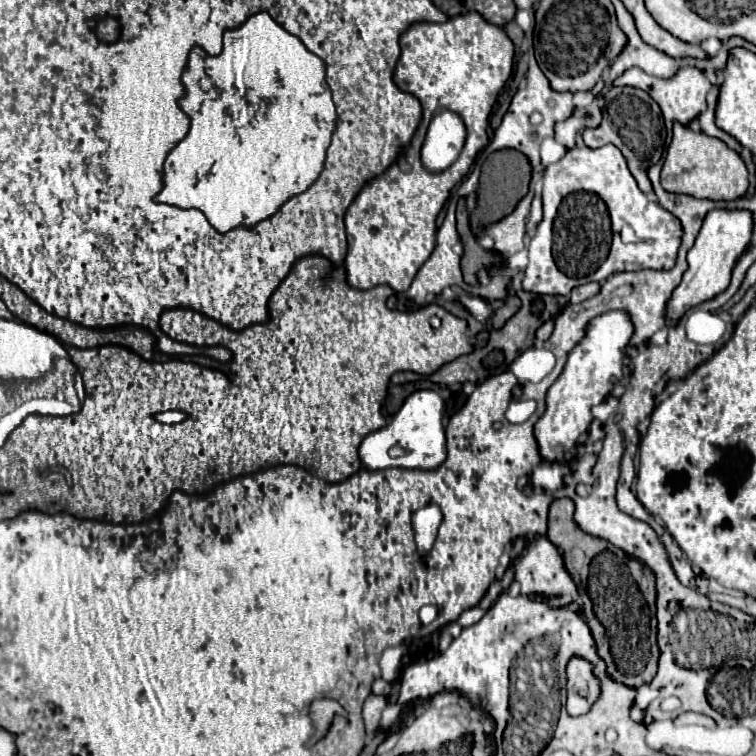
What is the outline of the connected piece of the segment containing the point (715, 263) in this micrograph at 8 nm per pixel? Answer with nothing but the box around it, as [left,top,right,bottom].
[665,209,753,325]

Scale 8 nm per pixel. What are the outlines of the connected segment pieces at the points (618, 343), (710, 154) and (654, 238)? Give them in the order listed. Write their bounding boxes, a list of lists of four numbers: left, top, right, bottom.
[[535,311,633,465],[661,123,749,201],[523,145,683,295]]

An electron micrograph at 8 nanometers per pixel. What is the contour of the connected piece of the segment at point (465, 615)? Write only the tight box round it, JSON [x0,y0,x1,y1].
[457,605,487,627]

